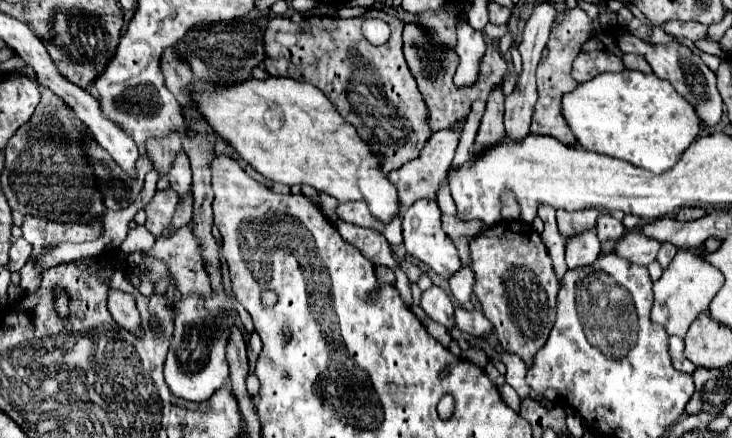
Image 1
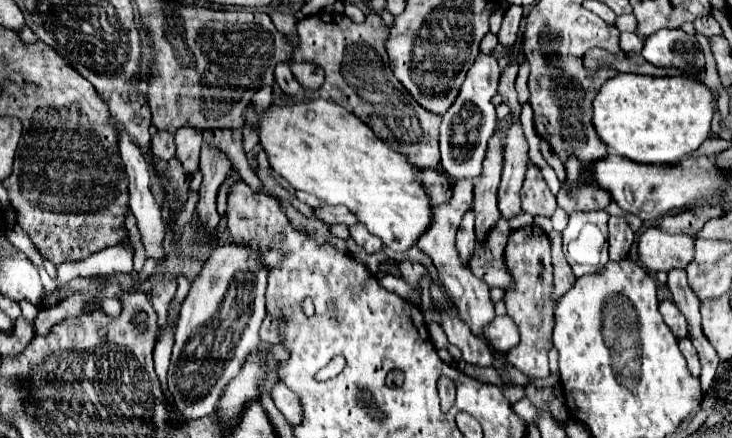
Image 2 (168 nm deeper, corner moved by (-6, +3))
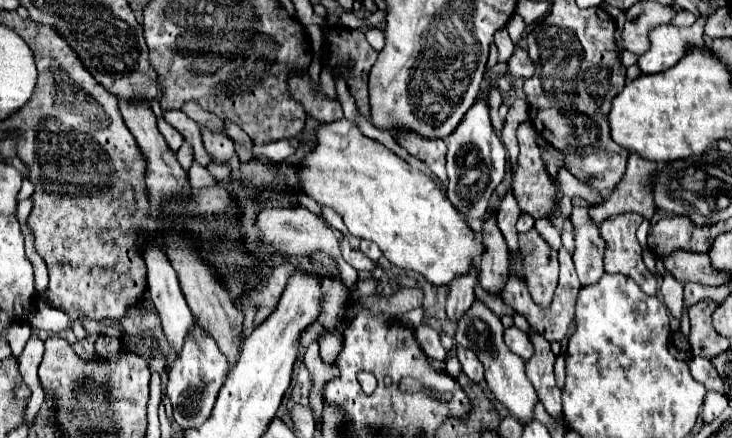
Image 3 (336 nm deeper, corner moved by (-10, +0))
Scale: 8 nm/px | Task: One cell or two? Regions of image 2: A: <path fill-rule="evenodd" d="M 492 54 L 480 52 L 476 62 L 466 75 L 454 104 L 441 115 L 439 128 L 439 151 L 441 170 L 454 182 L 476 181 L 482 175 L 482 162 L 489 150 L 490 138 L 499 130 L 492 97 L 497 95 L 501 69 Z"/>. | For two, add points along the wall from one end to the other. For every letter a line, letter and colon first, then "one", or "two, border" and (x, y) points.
A: one

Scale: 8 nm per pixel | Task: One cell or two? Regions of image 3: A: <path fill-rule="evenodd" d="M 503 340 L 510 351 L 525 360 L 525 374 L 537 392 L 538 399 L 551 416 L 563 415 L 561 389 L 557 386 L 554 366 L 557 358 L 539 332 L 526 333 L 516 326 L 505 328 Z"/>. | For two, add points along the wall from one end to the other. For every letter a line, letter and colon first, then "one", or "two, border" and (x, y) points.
A: two, border (529, 334), (533, 352), (525, 361)

